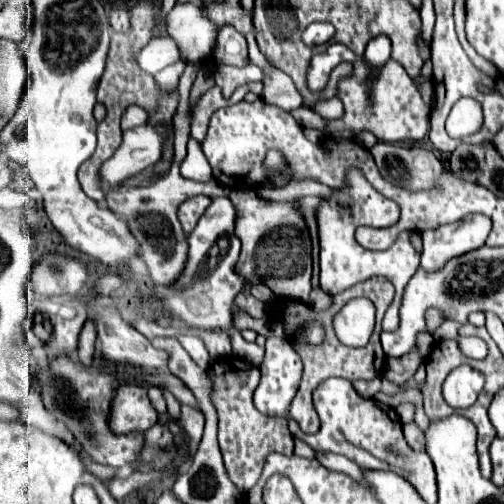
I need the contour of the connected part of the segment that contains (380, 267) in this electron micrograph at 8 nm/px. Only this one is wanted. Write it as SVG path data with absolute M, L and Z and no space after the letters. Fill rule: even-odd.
M349 168L347 182L343 188L335 188L327 198L321 198L321 206L317 208L317 228L319 228L319 260L321 260L321 290L327 294L339 294L351 288L357 282L363 282L371 276L385 276L395 286L395 300L387 308L383 318L383 330L393 332L399 326L399 306L401 294L409 278L419 268L419 254L411 246L411 232L403 232L397 238L397 244L387 248L385 252L373 252L355 240L355 230L359 226L393 226L399 220L399 206L373 190L369 182L363 178L361 170ZM329 268L329 270L327 270Z

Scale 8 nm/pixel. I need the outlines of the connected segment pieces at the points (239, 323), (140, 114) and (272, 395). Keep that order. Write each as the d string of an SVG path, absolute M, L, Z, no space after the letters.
M235 310L233 312L233 326L237 330L245 330L245 328L253 328L255 330L255 318L251 318L247 312L243 310Z
M129 106L129 110L125 110L123 114L123 120L121 120L121 128L123 130L129 130L133 126L139 126L139 124L145 124L149 118L149 114L141 108L141 106Z
M271 336L271 338L267 338L265 358L263 358L261 368L263 368L263 372L261 372L261 382L255 390L255 406L259 412L269 414L269 416L285 416L287 404L293 400L293 394L297 392L297 386L301 380L301 372L303 372L301 358L297 356L297 352L289 346L289 342L285 338Z

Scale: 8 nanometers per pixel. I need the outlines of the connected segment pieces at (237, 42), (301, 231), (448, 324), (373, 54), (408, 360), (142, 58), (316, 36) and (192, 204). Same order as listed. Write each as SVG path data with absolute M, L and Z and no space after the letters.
M225 26L217 36L215 46L215 60L219 64L231 64L231 66L247 66L247 40L243 34L239 34L235 28Z
M231 190L235 204L235 234L241 240L241 254L235 266L245 278L245 288L263 282L277 296L309 298L311 292L311 238L295 202L265 202L253 190Z
M445 321L435 332L433 332L433 337L436 341L440 339L453 339L458 336L458 330L461 327L461 324L454 321Z
M375 36L373 40L369 40L363 58L371 70L381 70L381 66L385 66L385 62L389 60L389 54L391 54L389 38Z
M411 350L409 354L405 354L401 358L387 358L383 376L393 384L407 384L413 378L413 374L417 372L419 364L421 364L419 354L415 350Z
M155 36L153 40L149 40L149 44L137 54L137 62L139 66L149 72L149 74L157 74L159 70L163 70L165 66L173 64L181 60L181 52L177 48L177 44L169 38L169 36Z
M311 24L305 32L303 32L303 42L309 46L315 44L325 44L333 38L333 26L331 24Z
M193 196L193 198L189 198L189 200L185 200L181 204L181 208L179 208L179 222L181 222L185 234L189 234L197 226L197 222L203 216L205 208L209 206L209 202L211 202L209 196Z

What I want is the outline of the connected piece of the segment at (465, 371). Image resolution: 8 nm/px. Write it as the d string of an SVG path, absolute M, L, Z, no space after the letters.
M459 366L447 376L443 384L445 402L453 408L467 408L483 392L483 384L485 376L479 370L471 366Z

